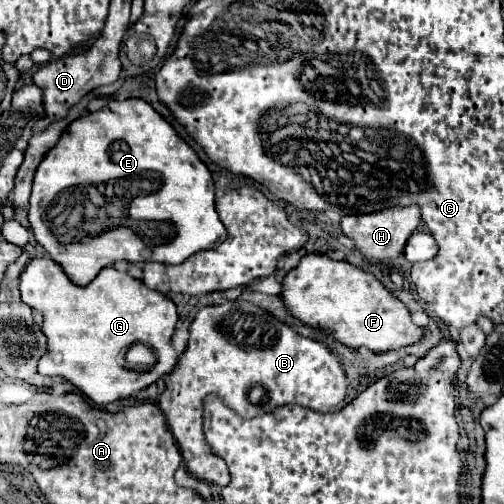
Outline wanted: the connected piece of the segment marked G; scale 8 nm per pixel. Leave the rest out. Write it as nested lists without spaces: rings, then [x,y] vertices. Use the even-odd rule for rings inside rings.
[[[34,258],[28,262],[24,272],[20,274],[18,290],[20,290],[22,302],[42,312],[44,316],[42,332],[48,338],[48,352],[46,356],[40,358],[38,372],[44,376],[66,378],[98,406],[104,406],[116,400],[126,400],[134,392],[148,388],[158,378],[170,374],[178,366],[178,354],[172,346],[172,334],[174,334],[174,326],[178,320],[176,304],[164,294],[148,290],[148,286],[144,286],[142,280],[136,280],[126,272],[118,272],[116,268],[104,268],[88,286],[82,288],[82,286],[72,284],[70,278],[62,272],[62,268],[54,260]],[[136,342],[148,346],[154,352],[156,362],[152,366],[132,366],[130,368],[126,364],[126,352]]]

